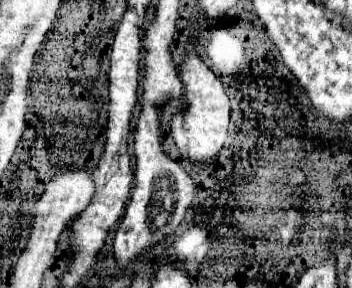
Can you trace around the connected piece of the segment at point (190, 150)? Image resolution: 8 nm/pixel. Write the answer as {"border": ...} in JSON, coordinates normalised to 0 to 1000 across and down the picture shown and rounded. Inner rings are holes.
{"border":[[[540,184],[528,198],[511,247],[517,247],[517,281],[523,281],[528,385],[500,392],[489,406],[489,420],[483,420],[489,455],[483,462],[489,462],[500,510],[523,552],[534,552],[540,566],[591,573],[591,566],[602,566],[602,552],[625,531],[625,517],[642,497],[648,420],[653,420],[648,337],[636,323],[625,274],[563,205],[557,184]]]}

